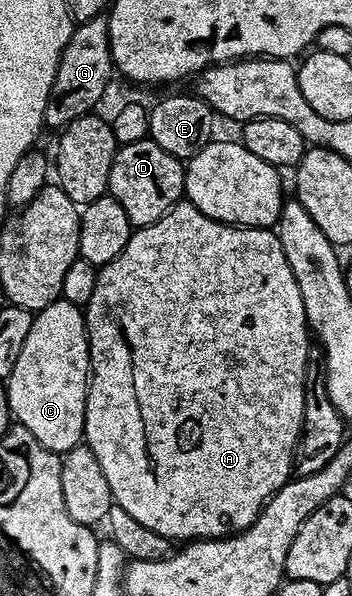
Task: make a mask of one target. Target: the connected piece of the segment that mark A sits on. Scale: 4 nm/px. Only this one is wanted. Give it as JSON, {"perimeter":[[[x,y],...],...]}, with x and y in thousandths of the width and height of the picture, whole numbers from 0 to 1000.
{"perimeter":[[[517,337],[517,339],[511,339],[511,341],[503,341],[503,342],[500,342],[500,344],[497,344],[497,346],[491,346],[491,347],[489,347],[489,351],[483,351],[483,354],[480,354],[480,356],[474,356],[474,359],[472,359],[472,361],[466,361],[466,362],[463,362],[463,366],[457,366],[457,367],[455,367],[455,369],[452,369],[452,371],[440,371],[440,372],[438,372],[438,374],[432,374],[432,376],[429,376],[429,378],[418,378],[418,379],[415,379],[415,381],[395,381],[395,383],[386,383],[386,386],[381,386],[381,389],[378,389],[378,393],[375,393],[375,394],[369,394],[369,396],[366,396],[366,403],[364,403],[364,404],[361,404],[361,411],[358,411],[358,413],[355,413],[355,414],[352,414],[352,416],[349,416],[349,418],[347,418],[347,421],[344,421],[344,423],[341,423],[341,424],[338,424],[338,431],[327,431],[327,433],[324,433],[324,435],[318,435],[318,436],[315,436],[315,438],[313,438],[313,440],[310,440],[310,441],[301,441],[301,443],[298,443],[298,446],[295,446],[295,448],[290,448],[290,450],[284,450],[284,453],[278,453],[278,456],[276,456],[276,470],[273,470],[273,471],[270,471],[270,492],[259,492],[259,505],[256,505],[256,507],[253,507],[253,510],[247,510],[247,512],[244,512],[244,513],[241,513],[241,515],[239,515],[239,518],[236,518],[236,520],[239,520],[239,523],[241,523],[241,550],[244,550],[244,552],[247,552],[247,565],[250,565],[250,567],[253,567],[253,619],[256,619],[256,624],[259,624],[259,628],[256,628],[256,633],[253,633],[253,658],[250,658],[250,659],[247,659],[247,673],[244,673],[244,674],[241,674],[241,727],[239,727],[239,732],[236,732],[236,743],[239,743],[239,748],[247,748],[247,750],[253,750],[253,752],[256,752],[256,753],[259,753],[259,760],[270,760],[270,773],[281,773],[281,780],[293,780],[293,800],[304,800],[304,814],[315,814],[315,827],[318,827],[318,829],[321,829],[321,842],[324,842],[324,846],[330,846],[330,849],[338,849],[338,851],[347,851],[347,852],[349,852],[349,854],[361,854],[361,861],[372,861],[372,867],[384,867],[384,874],[395,874],[395,876],[401,876],[401,878],[403,878],[403,881],[418,881],[418,888],[440,888],[440,894],[452,894],[452,896],[455,896],[455,898],[460,898],[460,899],[463,899],[463,901],[474,901],[474,903],[477,903],[477,904],[480,904],[480,906],[483,906],[483,908],[503,908],[503,904],[514,904],[514,906],[511,906],[511,908],[557,908],[557,906],[565,906],[565,904],[636,904],[636,903],[639,903],[639,899],[645,899],[645,898],[668,898],[668,896],[673,896],[673,893],[679,893],[679,891],[699,891],[699,889],[702,889],[702,886],[705,886],[705,884],[710,884],[710,881],[713,881],[713,879],[716,879],[716,878],[719,878],[719,876],[724,876],[724,874],[727,874],[727,871],[733,871],[733,867],[739,867],[739,864],[741,864],[741,852],[744,852],[744,851],[750,851],[750,849],[753,849],[753,846],[756,846],[756,842],[759,842],[759,839],[761,839],[761,836],[764,836],[764,832],[767,832],[767,831],[776,831],[776,829],[781,829],[781,827],[784,827],[784,824],[790,824],[790,820],[795,820],[795,817],[801,817],[801,814],[804,814],[804,812],[807,812],[807,810],[815,810],[815,809],[821,809],[821,805],[824,805],[824,802],[827,802],[827,799],[830,799],[830,797],[832,797],[832,795],[835,795],[835,790],[838,790],[838,758],[841,758],[841,757],[844,757],[844,755],[847,755],[847,750],[849,750],[849,738],[852,738],[852,735],[855,735],[855,715],[858,715],[858,713],[861,713],[861,666],[864,666],[864,664],[866,664],[866,621],[869,621],[869,619],[872,619],[872,612],[875,612],[875,611],[878,611],[878,606],[881,606],[881,601],[884,601],[884,591],[878,591],[878,569],[881,569],[881,576],[884,576],[884,557],[881,557],[881,554],[878,554],[878,550],[875,550],[875,547],[872,547],[872,544],[869,544],[869,539],[866,539],[866,520],[864,520],[864,518],[861,518],[861,498],[858,498],[858,497],[855,497],[855,493],[852,493],[852,492],[849,492],[849,478],[847,478],[847,477],[844,477],[844,473],[841,473],[841,471],[838,471],[838,458],[827,458],[827,445],[815,445],[815,431],[804,431],[804,411],[793,411],[793,398],[790,398],[790,396],[787,396],[787,391],[784,391],[784,386],[776,386],[776,384],[767,384],[767,383],[759,383],[759,381],[676,381],[676,379],[670,379],[670,378],[665,378],[665,376],[656,376],[656,374],[628,374],[628,372],[622,372],[622,371],[619,371],[619,367],[602,367],[602,366],[599,366],[599,364],[588,364],[588,362],[585,362],[585,361],[580,361],[580,357],[577,357],[577,356],[571,356],[571,354],[568,354],[568,351],[563,351],[563,349],[560,349],[560,346],[554,346],[554,342],[551,342],[551,341],[543,341],[543,339],[534,339],[534,337]]]}

